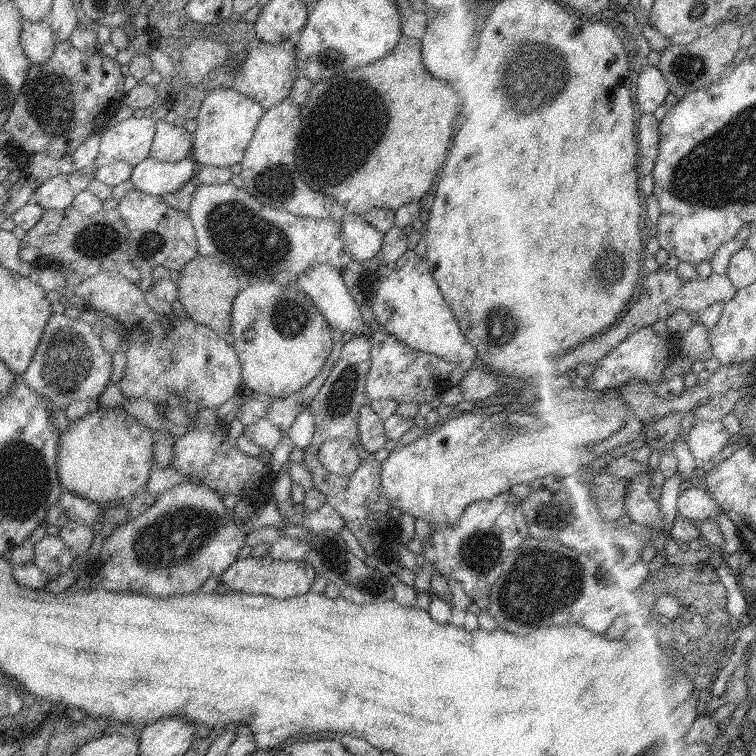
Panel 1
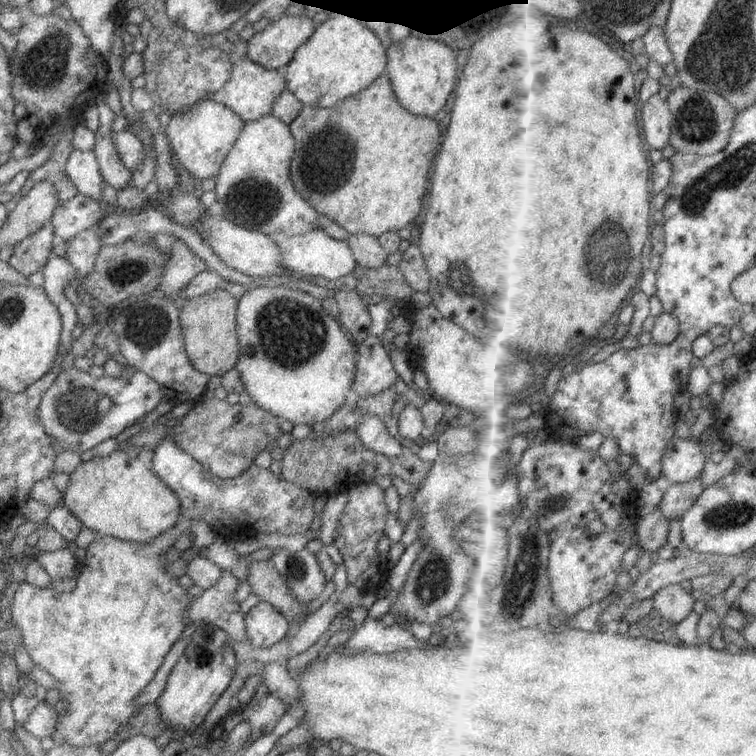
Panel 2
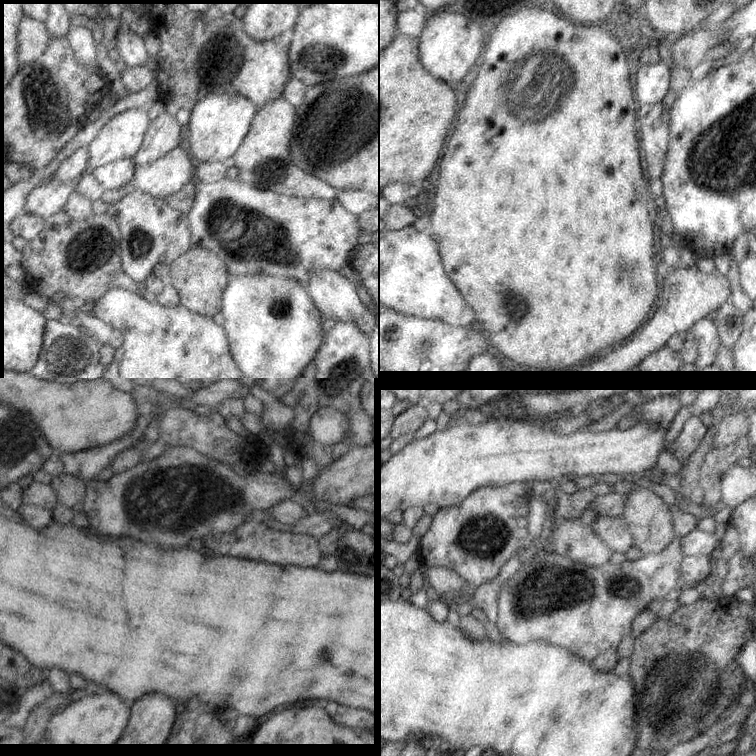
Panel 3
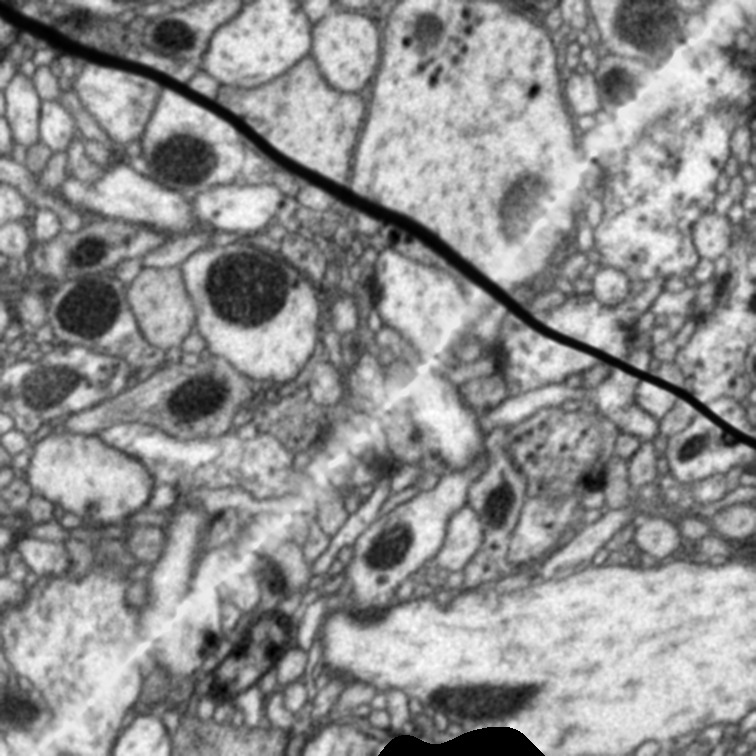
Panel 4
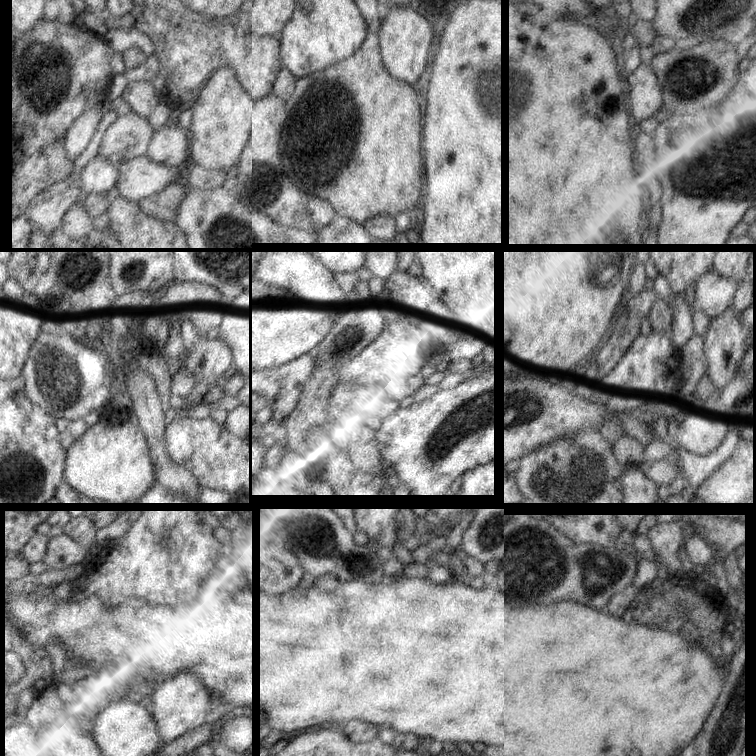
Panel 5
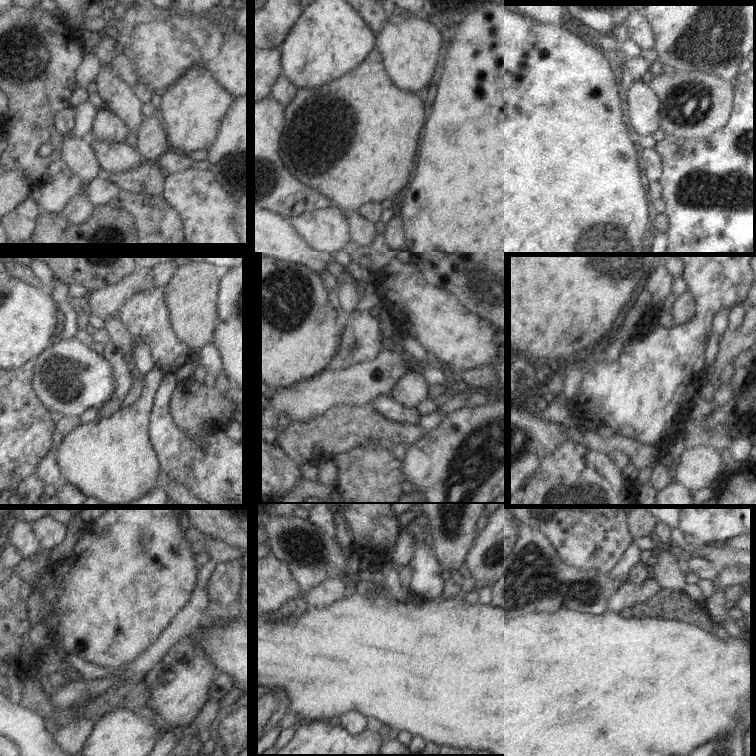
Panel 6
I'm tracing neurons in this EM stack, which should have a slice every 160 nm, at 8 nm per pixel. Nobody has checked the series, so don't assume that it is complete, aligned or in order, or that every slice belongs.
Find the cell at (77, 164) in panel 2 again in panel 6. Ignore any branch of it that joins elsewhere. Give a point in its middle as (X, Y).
(80, 154)

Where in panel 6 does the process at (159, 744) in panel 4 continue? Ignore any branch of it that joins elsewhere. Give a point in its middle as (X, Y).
(122, 740)

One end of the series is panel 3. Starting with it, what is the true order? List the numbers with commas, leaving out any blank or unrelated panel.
3, 1, 5, 6, 2, 4

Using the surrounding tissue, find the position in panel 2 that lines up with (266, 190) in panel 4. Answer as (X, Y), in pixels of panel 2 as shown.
(313, 234)

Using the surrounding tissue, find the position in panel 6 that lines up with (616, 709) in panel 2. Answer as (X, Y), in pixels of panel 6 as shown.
(620, 676)

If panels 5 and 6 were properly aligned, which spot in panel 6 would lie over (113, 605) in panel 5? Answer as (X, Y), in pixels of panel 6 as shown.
(99, 597)

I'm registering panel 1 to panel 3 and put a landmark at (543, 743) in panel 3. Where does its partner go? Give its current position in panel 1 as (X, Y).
(549, 738)

